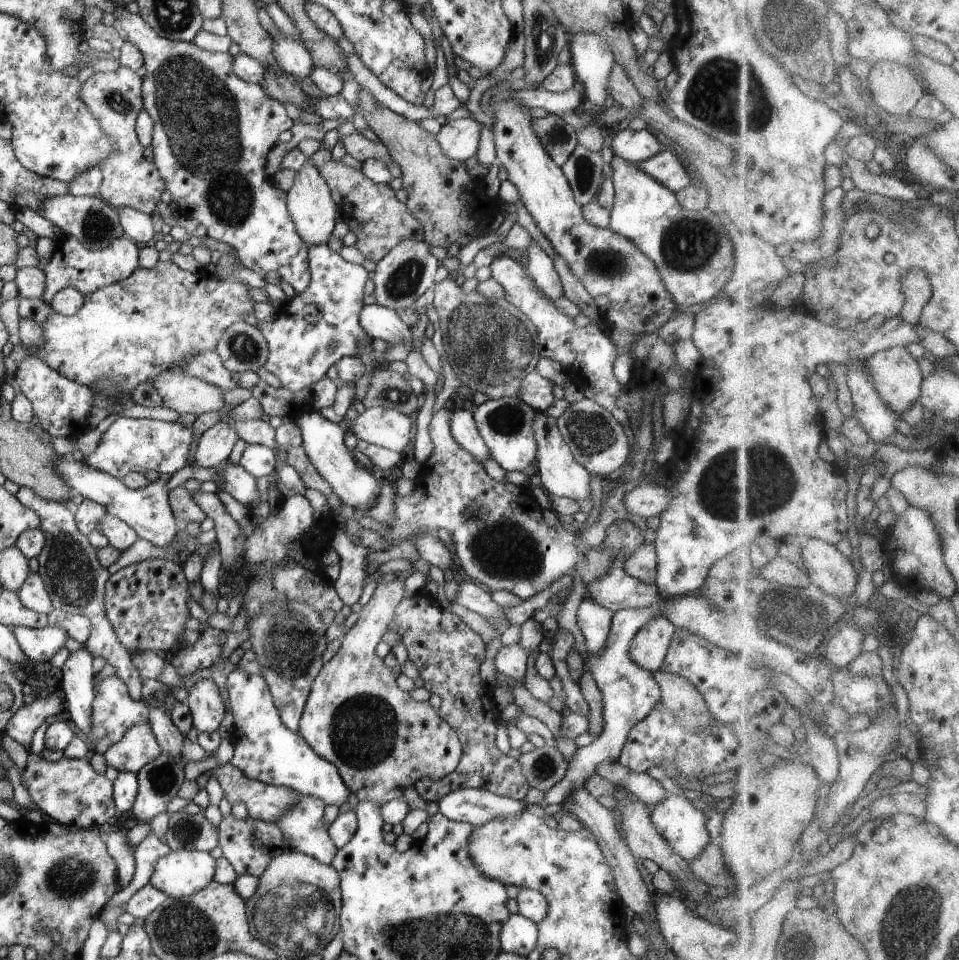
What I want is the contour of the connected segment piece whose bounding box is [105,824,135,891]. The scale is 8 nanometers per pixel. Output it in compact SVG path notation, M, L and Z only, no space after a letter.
M117 824L116 831L112 831L105 837L108 852L117 864L118 891L127 887L132 880L135 871L135 860L133 855L134 846L129 846L126 841L126 831Z

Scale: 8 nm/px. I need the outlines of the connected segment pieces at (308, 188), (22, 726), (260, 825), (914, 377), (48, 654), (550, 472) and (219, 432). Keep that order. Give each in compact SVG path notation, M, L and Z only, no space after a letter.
M308 157L301 169L296 172L291 188L285 193L288 212L302 240L307 242L308 246L326 243L332 236L332 230L334 230L334 225L338 220L338 213L336 212L338 206L332 198L329 186L311 157Z
M46 694L44 698L39 699L34 697L31 703L25 703L14 713L4 734L12 736L16 742L26 746L31 743L33 733L42 722L62 714L64 710L66 710L64 700L56 694L51 696Z
M232 813L223 816L218 832L219 846L222 849L223 857L234 867L237 876L248 873L259 878L275 856L292 850L276 823L267 823L252 818L250 815L242 819L234 817Z
M907 346L894 347L877 352L867 359L867 368L871 372L871 379L880 391L887 405L896 412L906 414L923 397L925 380L924 370L916 356L908 350Z
M25 626L12 627L21 651L36 663L48 663L64 647L69 634L58 627L31 629Z
M536 411L533 420L534 438L537 444L537 455L534 466L538 468L542 488L552 497L572 497L576 500L584 500L591 492L589 484L593 477L584 466L578 464L573 457L572 451L568 448L562 433L557 427L557 419L547 416L545 413Z
M218 421L200 436L195 463L198 467L212 469L230 456L239 439L236 427L226 421Z

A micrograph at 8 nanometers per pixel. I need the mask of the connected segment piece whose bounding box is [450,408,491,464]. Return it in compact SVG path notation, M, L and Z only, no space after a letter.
M451 409L450 430L454 440L480 464L491 457L490 449L478 432L473 414L466 409Z

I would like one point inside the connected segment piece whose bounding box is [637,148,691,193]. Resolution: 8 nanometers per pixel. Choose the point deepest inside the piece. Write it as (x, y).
(665, 167)

